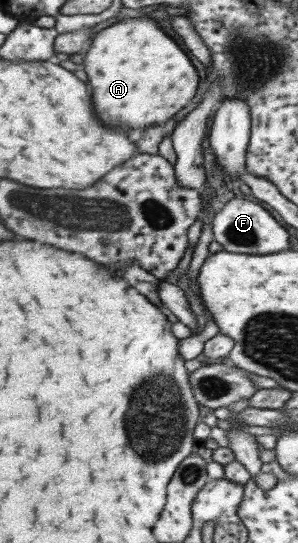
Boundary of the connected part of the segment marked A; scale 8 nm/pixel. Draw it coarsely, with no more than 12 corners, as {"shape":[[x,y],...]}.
{"shape":[[148,17],[98,31],[80,67],[98,118],[162,124],[198,84]]}

